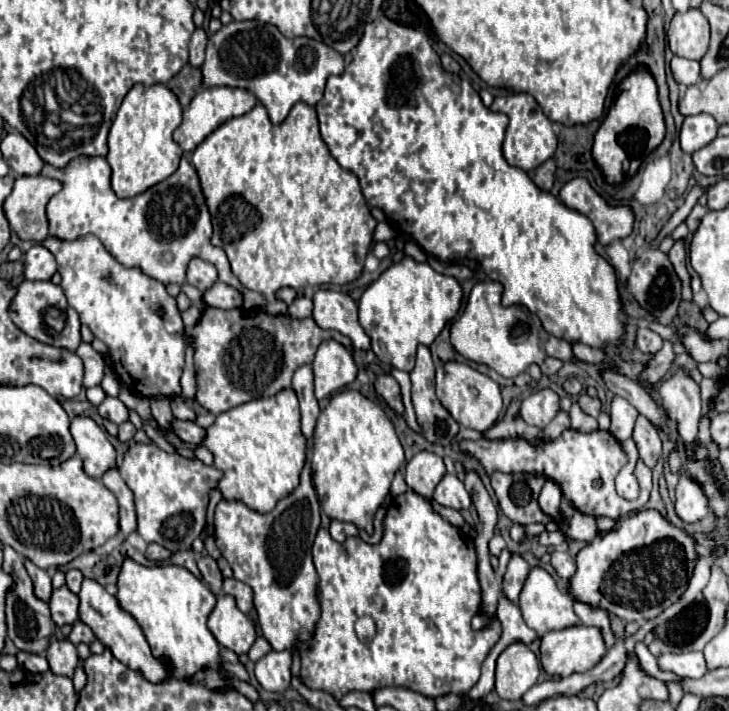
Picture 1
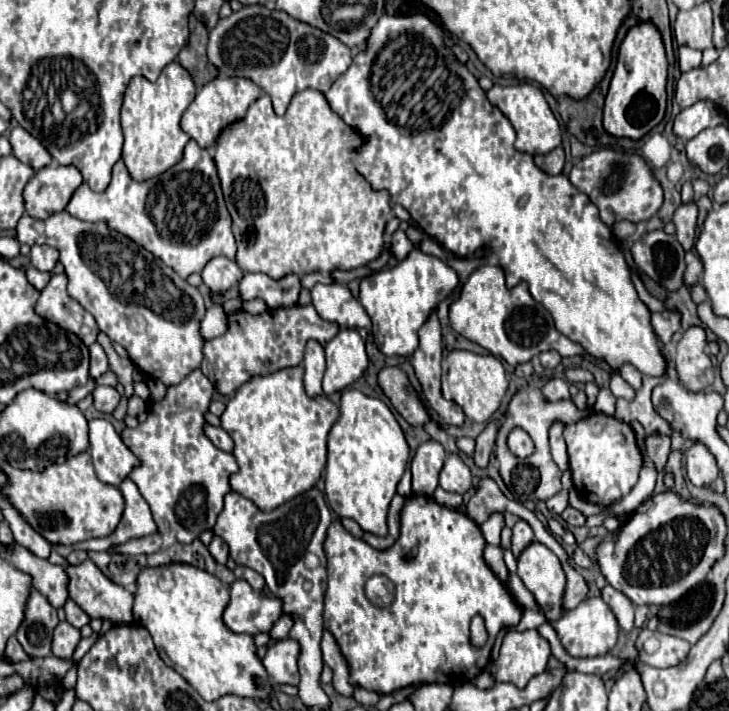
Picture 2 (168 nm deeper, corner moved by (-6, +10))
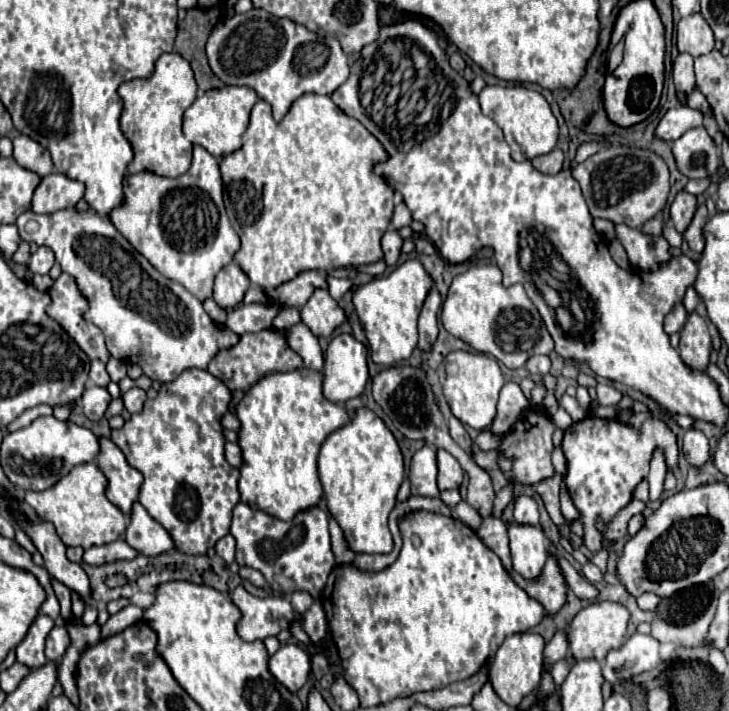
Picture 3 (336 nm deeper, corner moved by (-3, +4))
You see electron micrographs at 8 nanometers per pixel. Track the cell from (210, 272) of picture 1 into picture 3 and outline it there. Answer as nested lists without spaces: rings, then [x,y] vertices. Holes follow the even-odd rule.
[[[232,261],[230,265],[226,265],[214,281],[214,301],[220,307],[236,307],[242,303],[244,293],[250,287],[250,279],[248,275],[244,275],[244,271],[240,269],[240,265],[236,261]]]

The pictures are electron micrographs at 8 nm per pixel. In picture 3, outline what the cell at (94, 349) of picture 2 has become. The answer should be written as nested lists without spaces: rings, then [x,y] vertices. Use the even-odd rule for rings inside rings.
[[[98,359],[92,361],[92,365],[90,365],[90,379],[96,385],[100,385],[100,387],[106,387],[110,383],[110,377],[106,373],[106,365],[102,361],[98,361]]]

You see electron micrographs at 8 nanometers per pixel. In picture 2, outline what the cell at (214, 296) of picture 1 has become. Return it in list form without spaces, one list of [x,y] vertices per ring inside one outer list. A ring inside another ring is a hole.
[[[243,273],[243,277],[239,279],[241,301],[251,301],[255,297],[261,297],[269,309],[297,305],[299,291],[301,283],[297,275],[287,275],[279,281],[273,281],[265,273]]]

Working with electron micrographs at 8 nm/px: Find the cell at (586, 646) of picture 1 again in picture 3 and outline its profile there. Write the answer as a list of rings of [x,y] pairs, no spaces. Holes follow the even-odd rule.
[[[614,601],[590,603],[588,607],[584,607],[582,611],[576,613],[576,617],[572,619],[572,623],[568,627],[570,653],[574,655],[574,659],[596,659],[602,663],[608,651],[622,647],[622,643],[626,639],[628,619],[630,619],[630,613],[622,603],[614,603]]]

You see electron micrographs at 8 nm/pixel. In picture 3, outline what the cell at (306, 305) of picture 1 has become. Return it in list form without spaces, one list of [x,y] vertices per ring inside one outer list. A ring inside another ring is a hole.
[[[286,307],[278,313],[278,317],[274,319],[274,327],[276,329],[284,329],[284,327],[292,327],[296,323],[300,323],[300,311],[296,307]]]

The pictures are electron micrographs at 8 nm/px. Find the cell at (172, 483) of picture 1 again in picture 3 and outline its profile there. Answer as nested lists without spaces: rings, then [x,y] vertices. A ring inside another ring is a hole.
[[[188,369],[170,383],[164,383],[156,399],[144,403],[142,413],[132,415],[122,429],[112,431],[112,441],[124,451],[130,467],[136,467],[144,475],[140,489],[140,503],[146,511],[172,535],[176,549],[192,555],[204,555],[208,547],[214,547],[218,539],[228,533],[232,521],[232,507],[240,501],[238,479],[240,471],[228,465],[224,457],[224,427],[222,417],[232,401],[232,391],[224,381],[216,379],[204,369]]]

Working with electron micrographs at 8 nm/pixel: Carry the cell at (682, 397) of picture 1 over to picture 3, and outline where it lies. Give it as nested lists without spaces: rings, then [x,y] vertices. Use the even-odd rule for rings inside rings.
[[[694,311],[688,315],[688,321],[680,331],[680,347],[678,347],[680,357],[688,367],[704,371],[708,365],[710,349],[712,349],[712,339],[708,333],[706,319]]]

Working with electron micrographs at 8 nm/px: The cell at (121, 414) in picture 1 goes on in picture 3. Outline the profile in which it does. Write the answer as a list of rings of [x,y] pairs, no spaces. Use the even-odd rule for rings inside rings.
[[[90,385],[90,387],[86,387],[80,401],[82,401],[82,407],[84,407],[84,415],[90,421],[100,421],[104,417],[104,411],[106,411],[108,403],[112,401],[112,397],[104,387]]]

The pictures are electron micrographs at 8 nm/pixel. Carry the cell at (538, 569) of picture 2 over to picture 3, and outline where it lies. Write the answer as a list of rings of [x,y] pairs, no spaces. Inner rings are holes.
[[[512,521],[508,523],[508,537],[514,571],[518,571],[526,579],[538,577],[548,559],[546,535],[542,533],[542,529]]]

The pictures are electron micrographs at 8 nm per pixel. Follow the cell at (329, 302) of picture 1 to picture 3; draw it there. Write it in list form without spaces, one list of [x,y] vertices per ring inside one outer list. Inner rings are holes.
[[[326,289],[314,291],[306,305],[300,307],[300,317],[316,337],[330,337],[332,331],[346,321],[344,311]]]

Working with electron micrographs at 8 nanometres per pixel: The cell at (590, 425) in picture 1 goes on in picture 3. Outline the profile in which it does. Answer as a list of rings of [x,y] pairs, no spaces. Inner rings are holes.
[[[530,409],[528,413],[524,413],[514,427],[510,429],[510,433],[506,435],[506,439],[500,445],[500,469],[504,471],[504,475],[508,479],[518,479],[520,483],[538,483],[542,479],[552,477],[554,473],[554,465],[550,461],[552,455],[552,433],[554,433],[554,425],[548,419],[546,413]]]

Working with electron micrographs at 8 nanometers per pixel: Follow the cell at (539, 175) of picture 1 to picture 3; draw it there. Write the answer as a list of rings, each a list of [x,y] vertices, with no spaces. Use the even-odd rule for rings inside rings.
[[[560,149],[550,151],[548,155],[540,155],[536,159],[532,159],[532,165],[540,171],[540,173],[548,173],[548,175],[556,175],[558,171],[562,171],[562,161],[564,161],[564,153]]]

